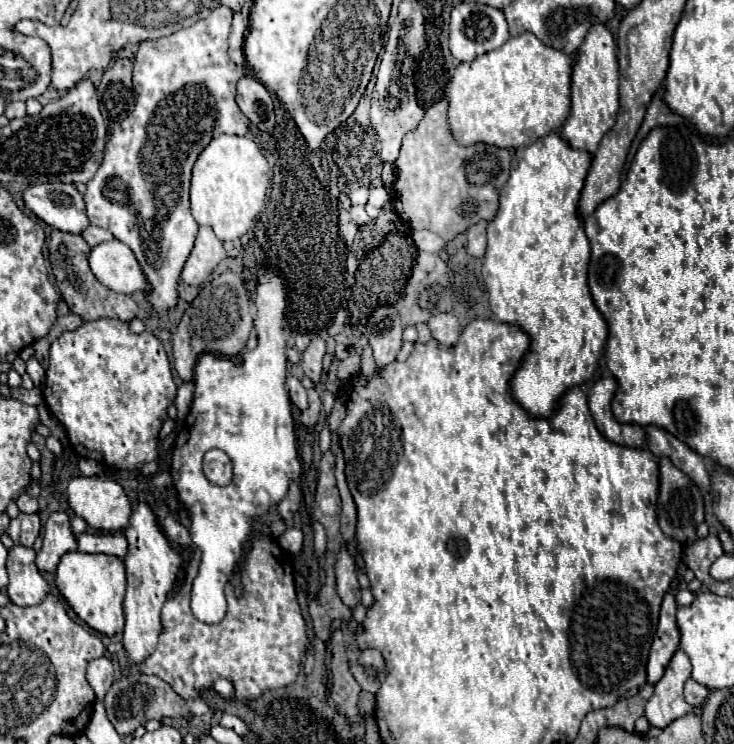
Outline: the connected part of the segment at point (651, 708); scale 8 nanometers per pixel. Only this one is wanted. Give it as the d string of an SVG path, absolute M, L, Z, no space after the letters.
M679 648L673 654L663 678L655 684L653 696L645 706L645 716L651 722L651 726L665 728L673 720L693 710L683 700L683 684L687 678L691 678L691 662L689 656Z

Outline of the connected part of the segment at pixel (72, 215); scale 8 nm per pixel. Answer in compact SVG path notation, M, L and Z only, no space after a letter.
M31 184L21 194L25 206L55 230L79 234L89 226L85 204L73 184Z

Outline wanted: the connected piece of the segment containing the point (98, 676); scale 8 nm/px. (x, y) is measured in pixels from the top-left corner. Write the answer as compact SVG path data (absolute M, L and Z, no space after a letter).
M97 658L91 660L91 664L87 666L87 682L91 684L95 698L103 700L107 694L107 688L111 688L113 684L113 664L109 658Z

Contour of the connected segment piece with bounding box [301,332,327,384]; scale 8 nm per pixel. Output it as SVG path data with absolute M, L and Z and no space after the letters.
M317 332L315 338L311 338L311 344L309 344L307 350L303 352L303 360L301 360L301 366L303 366L305 374L307 374L315 384L321 382L321 372L323 372L321 360L323 360L325 352L327 352L325 340L323 340L321 334Z

